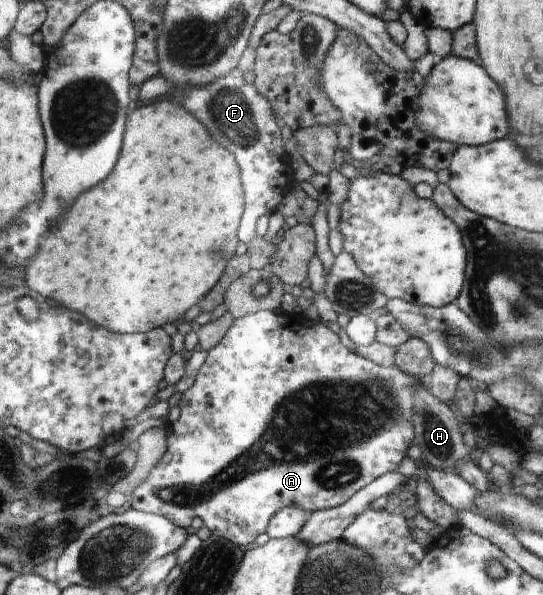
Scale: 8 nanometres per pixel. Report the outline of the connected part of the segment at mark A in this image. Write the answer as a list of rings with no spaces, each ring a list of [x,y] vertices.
[[[259,311],[254,314],[235,315],[226,335],[208,352],[206,361],[198,370],[194,384],[183,392],[179,404],[180,418],[170,423],[167,428],[167,450],[160,458],[160,462],[152,468],[152,472],[148,472],[148,476],[140,480],[140,484],[131,490],[131,509],[164,516],[184,529],[191,526],[193,518],[200,518],[211,535],[226,538],[238,547],[247,549],[254,545],[258,535],[266,531],[269,521],[281,512],[282,508],[298,506],[310,514],[338,507],[357,495],[362,488],[366,487],[366,484],[371,484],[380,476],[396,470],[400,462],[408,456],[410,442],[414,440],[412,396],[416,394],[418,388],[420,388],[420,382],[414,380],[414,376],[404,374],[402,370],[396,368],[396,365],[378,366],[373,361],[348,351],[333,327],[321,321],[312,322],[303,315],[302,311],[297,314]]]

